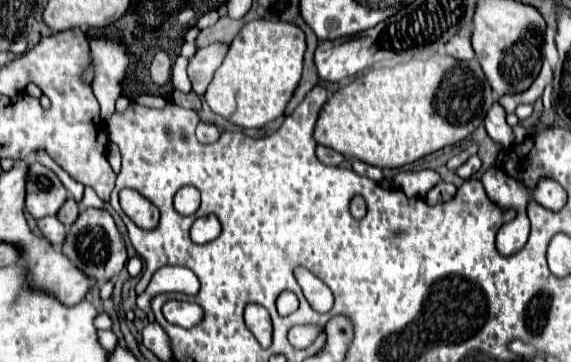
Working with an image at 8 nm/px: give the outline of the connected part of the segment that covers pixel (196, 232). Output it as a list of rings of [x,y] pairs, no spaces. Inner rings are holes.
[[[214,214],[198,218],[192,226],[192,238],[196,244],[206,244],[218,236],[220,236],[220,222]]]

